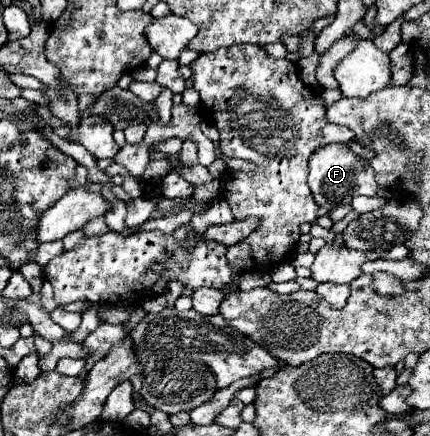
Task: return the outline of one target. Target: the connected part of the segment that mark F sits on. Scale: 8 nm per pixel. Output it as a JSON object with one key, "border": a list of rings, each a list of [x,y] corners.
{"border":[[[329,144],[329,146],[317,148],[309,158],[307,184],[313,192],[315,202],[329,210],[337,208],[339,204],[351,204],[351,200],[359,194],[375,196],[377,192],[373,168],[363,158],[359,158],[355,152],[351,152],[347,144]]]}

